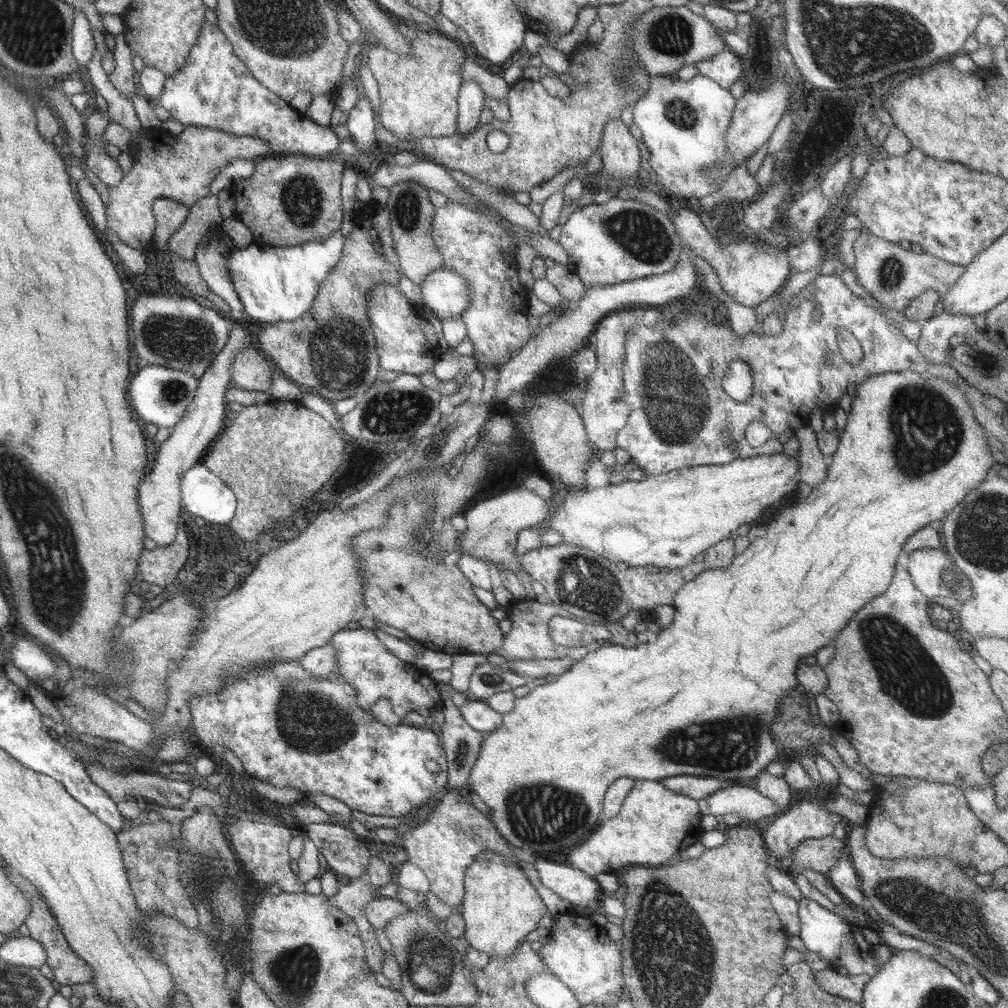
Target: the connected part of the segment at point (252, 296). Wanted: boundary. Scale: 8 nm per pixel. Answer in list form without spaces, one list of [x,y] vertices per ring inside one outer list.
[[[336,231],[328,240],[309,242],[294,247],[253,245],[248,249],[232,249],[227,254],[228,270],[234,283],[238,299],[250,318],[260,320],[260,324],[291,323],[307,315],[320,294],[320,287],[329,278],[329,272],[337,266],[344,254],[344,233]]]

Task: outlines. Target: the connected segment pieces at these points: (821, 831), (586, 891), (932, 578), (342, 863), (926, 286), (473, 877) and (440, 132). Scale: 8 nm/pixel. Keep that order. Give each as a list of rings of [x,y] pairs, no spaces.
[[[804,800],[776,816],[774,822],[766,828],[763,842],[771,858],[779,865],[788,869],[792,866],[793,851],[800,843],[807,839],[820,840],[832,836],[838,821],[846,822],[846,819],[827,811],[824,804],[820,805],[818,802],[806,802]]]
[[[540,858],[533,864],[542,884],[569,902],[573,908],[588,907],[597,902],[603,894],[601,886],[593,876],[575,869],[565,860],[552,862]]]
[[[943,548],[908,552],[908,565],[905,567],[915,587],[928,598],[957,598],[962,604],[973,595],[970,580]]]
[[[310,823],[300,830],[320,850],[332,872],[358,879],[367,871],[372,854],[354,832],[334,823]]]
[[[862,230],[854,241],[853,250],[856,260],[852,271],[857,277],[857,282],[880,307],[892,308],[898,312],[903,312],[913,299],[924,295],[930,289],[935,290],[942,299],[965,271],[963,266],[946,262],[926,252],[914,253],[904,243],[886,242],[866,230]]]
[[[482,852],[473,860],[473,864],[465,874],[464,904],[460,913],[465,920],[465,938],[472,948],[486,952],[490,957],[513,955],[524,942],[525,936],[536,930],[542,917],[548,914],[548,908],[536,891],[536,887],[530,883],[528,876],[524,878],[522,871],[509,857],[494,852]]]
[[[413,22],[407,25],[417,30],[417,36],[409,38],[409,56],[398,56],[388,48],[373,44],[368,44],[366,49],[365,63],[377,80],[380,94],[379,122],[400,138],[400,143],[409,136],[452,136],[457,132],[457,100],[463,83],[458,64],[468,56],[442,31],[434,27],[421,28]]]

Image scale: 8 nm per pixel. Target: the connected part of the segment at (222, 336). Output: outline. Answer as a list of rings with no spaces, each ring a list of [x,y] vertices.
[[[140,296],[138,302],[132,302],[130,316],[134,322],[134,350],[142,363],[184,370],[194,374],[196,378],[204,375],[206,370],[213,366],[214,360],[225,350],[228,328],[232,326],[232,319],[222,318],[218,310],[210,310],[210,305],[204,308],[200,306],[200,302],[180,296]]]

